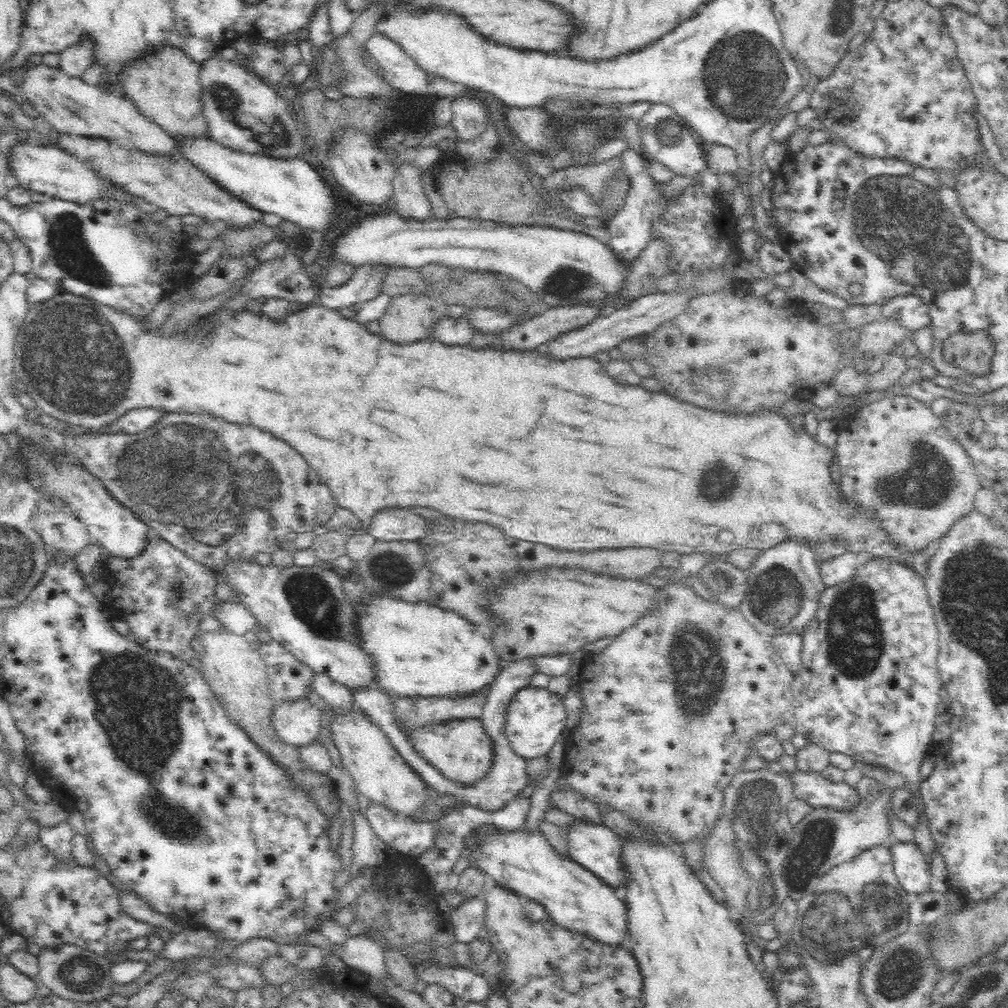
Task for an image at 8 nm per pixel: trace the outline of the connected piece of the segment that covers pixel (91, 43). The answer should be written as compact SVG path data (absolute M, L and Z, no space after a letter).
M92 36L78 37L74 44L65 48L59 56L59 66L70 76L81 77L84 70L90 66L96 58L96 46L98 41Z

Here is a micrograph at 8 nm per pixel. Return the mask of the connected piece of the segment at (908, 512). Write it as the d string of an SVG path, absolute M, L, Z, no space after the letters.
M889 395L882 400L868 402L838 425L840 428L834 429L834 471L835 476L842 474L840 478L836 478L840 480L842 498L847 506L854 508L856 515L861 512L867 522L873 522L893 549L906 552L910 556L922 554L924 550L928 552L958 518L974 509L975 496L982 485L974 461L931 404L909 395Z

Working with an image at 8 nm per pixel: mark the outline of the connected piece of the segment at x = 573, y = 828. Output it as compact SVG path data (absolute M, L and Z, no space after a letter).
M574 818L566 827L567 856L618 891L624 886L624 873L618 862L620 841L621 838L616 837L610 829L601 824L594 824L588 819Z

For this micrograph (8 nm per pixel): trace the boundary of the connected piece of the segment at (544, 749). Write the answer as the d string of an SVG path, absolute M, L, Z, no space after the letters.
M537 681L516 691L516 694L508 701L505 712L503 734L511 746L511 751L516 756L524 759L548 756L552 747L558 740L567 736L565 724L565 706L562 699L546 690L543 682Z

